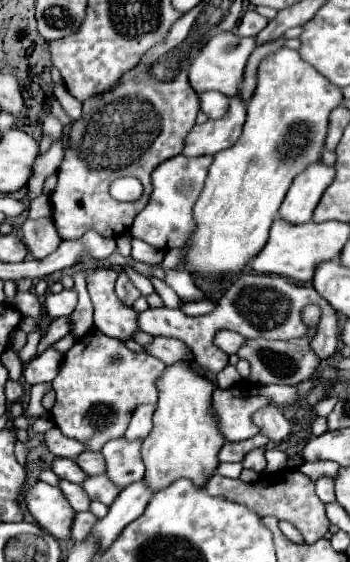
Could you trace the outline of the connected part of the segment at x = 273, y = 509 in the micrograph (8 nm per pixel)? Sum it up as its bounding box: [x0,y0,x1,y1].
[206,469,330,543]

